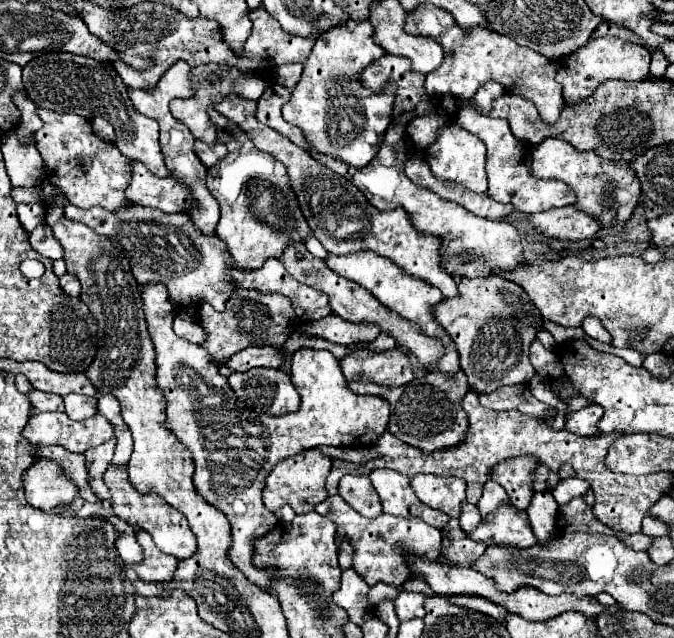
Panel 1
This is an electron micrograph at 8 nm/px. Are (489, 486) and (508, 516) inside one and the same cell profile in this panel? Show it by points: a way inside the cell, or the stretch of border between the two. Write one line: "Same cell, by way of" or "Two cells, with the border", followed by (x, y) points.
Two cells, with the border (480, 521), (490, 521), (491, 514), (495, 514), (495, 512), (498, 510), (498, 507), (511, 506)

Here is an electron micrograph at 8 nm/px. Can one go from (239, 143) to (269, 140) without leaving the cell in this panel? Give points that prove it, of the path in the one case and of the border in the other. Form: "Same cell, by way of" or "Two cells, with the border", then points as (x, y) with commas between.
Two cells, with the border (215, 108), (220, 115), (223, 115), (223, 118), (229, 119), (234, 125), (237, 125), (250, 138), (256, 149), (273, 155), (285, 165), (293, 190)

